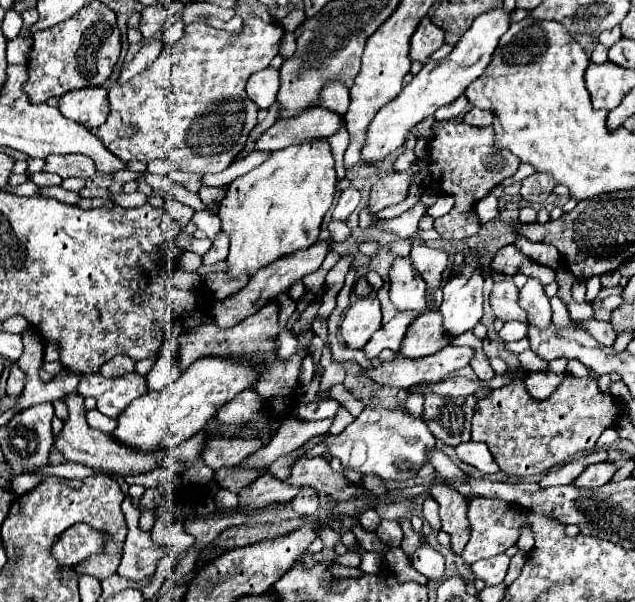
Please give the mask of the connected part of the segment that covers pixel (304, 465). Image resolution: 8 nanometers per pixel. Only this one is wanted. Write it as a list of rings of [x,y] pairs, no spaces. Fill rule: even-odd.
[[[322,456],[300,460],[284,482],[288,486],[304,486],[304,484],[314,486],[316,490],[324,492],[330,500],[348,500],[350,496],[364,494],[362,486],[350,488],[348,480],[344,480],[340,474],[332,472],[330,464]]]

